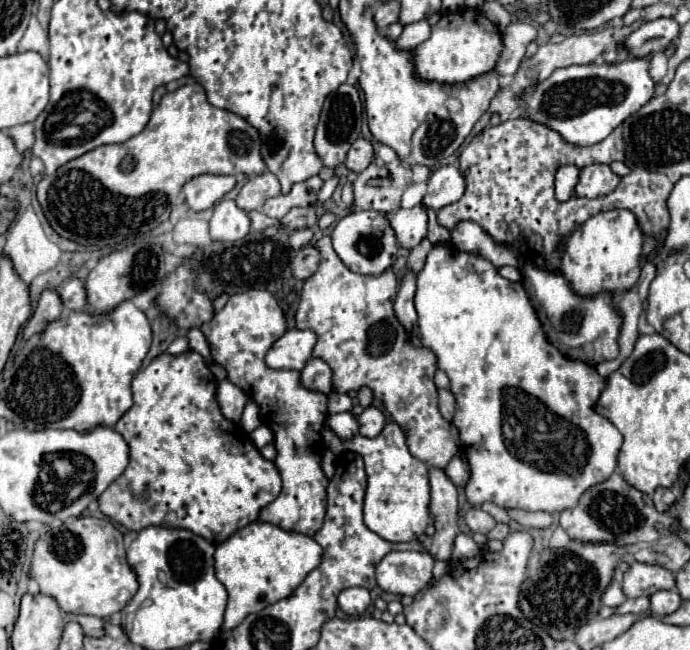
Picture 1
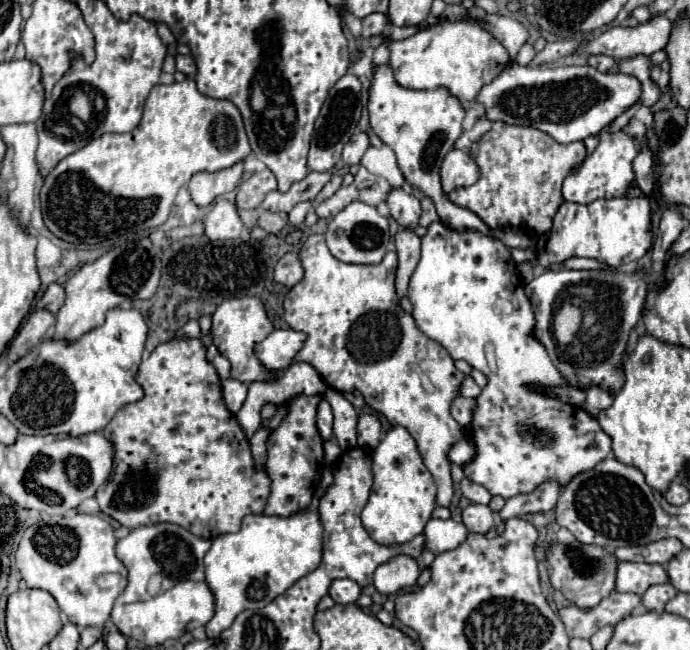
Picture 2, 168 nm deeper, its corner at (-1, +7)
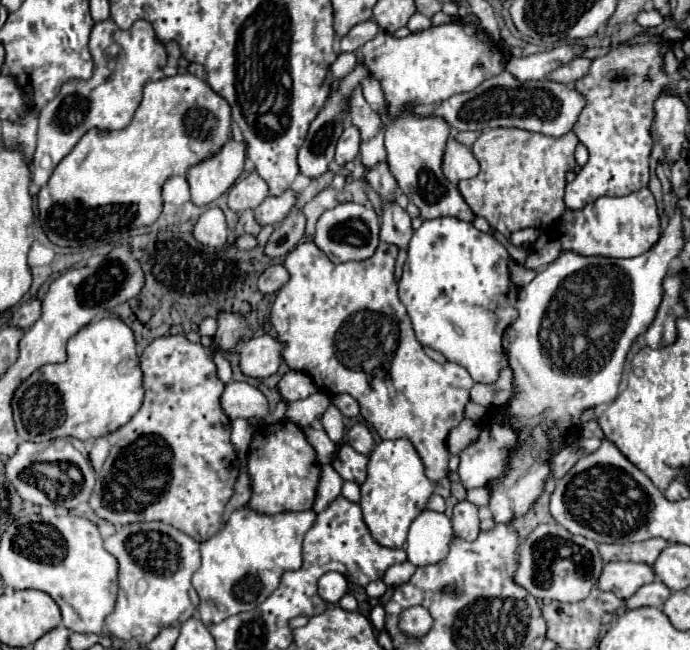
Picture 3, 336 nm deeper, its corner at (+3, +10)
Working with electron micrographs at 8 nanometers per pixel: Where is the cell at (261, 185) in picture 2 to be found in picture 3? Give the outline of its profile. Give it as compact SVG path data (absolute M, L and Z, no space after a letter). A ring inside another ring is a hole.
M256 172L248 174L246 178L238 180L228 194L228 206L234 212L254 210L264 198L268 196L268 184L264 178L260 178Z

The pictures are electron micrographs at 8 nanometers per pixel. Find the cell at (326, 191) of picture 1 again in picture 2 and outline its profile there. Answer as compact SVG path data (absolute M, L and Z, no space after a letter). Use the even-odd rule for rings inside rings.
M310 201L298 203L298 205L288 213L288 225L290 225L290 227L300 227L302 221L304 221L304 217L306 217L306 211L308 211L310 207L312 207Z

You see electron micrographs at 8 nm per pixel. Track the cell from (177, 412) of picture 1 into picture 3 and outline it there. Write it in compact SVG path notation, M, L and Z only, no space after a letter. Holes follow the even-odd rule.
M184 334L156 338L142 352L140 366L146 390L142 408L122 428L96 438L90 448L90 462L98 478L88 502L100 518L112 524L124 526L132 522L164 520L194 540L204 542L224 528L222 514L234 494L238 478L238 458L230 442L232 426L220 406L224 384L216 376L210 350L190 342Z

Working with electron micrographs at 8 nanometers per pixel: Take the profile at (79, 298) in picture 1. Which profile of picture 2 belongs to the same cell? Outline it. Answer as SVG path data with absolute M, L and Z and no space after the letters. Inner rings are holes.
M52 283L44 295L38 299L36 303L36 309L46 309L50 313L58 313L58 309L62 307L64 303L64 287L58 285L58 283Z

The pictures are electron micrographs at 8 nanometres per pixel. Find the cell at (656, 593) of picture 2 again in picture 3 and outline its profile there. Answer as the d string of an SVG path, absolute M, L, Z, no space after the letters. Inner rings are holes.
M654 580L654 582L638 588L638 592L626 600L626 606L628 608L640 608L640 606L662 608L664 600L668 600L668 596L670 596L670 588L664 582Z

